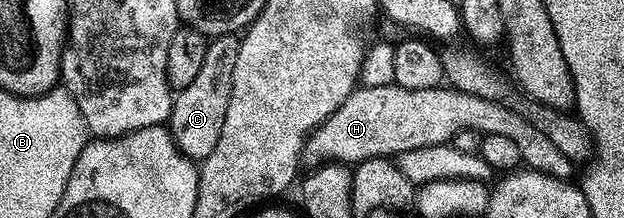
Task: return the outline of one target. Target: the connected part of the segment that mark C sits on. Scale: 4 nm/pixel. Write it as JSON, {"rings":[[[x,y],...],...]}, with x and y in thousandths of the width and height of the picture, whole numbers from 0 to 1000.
{"rings":[[[377,156],[348,161],[330,225],[330,280],[324,280],[324,321],[304,390],[287,404],[276,463],[276,514],[269,523],[268,587],[284,683],[300,729],[325,739],[343,702],[349,628],[356,628],[356,573],[362,560],[362,482],[369,482],[375,280],[381,280],[385,179]]]}

